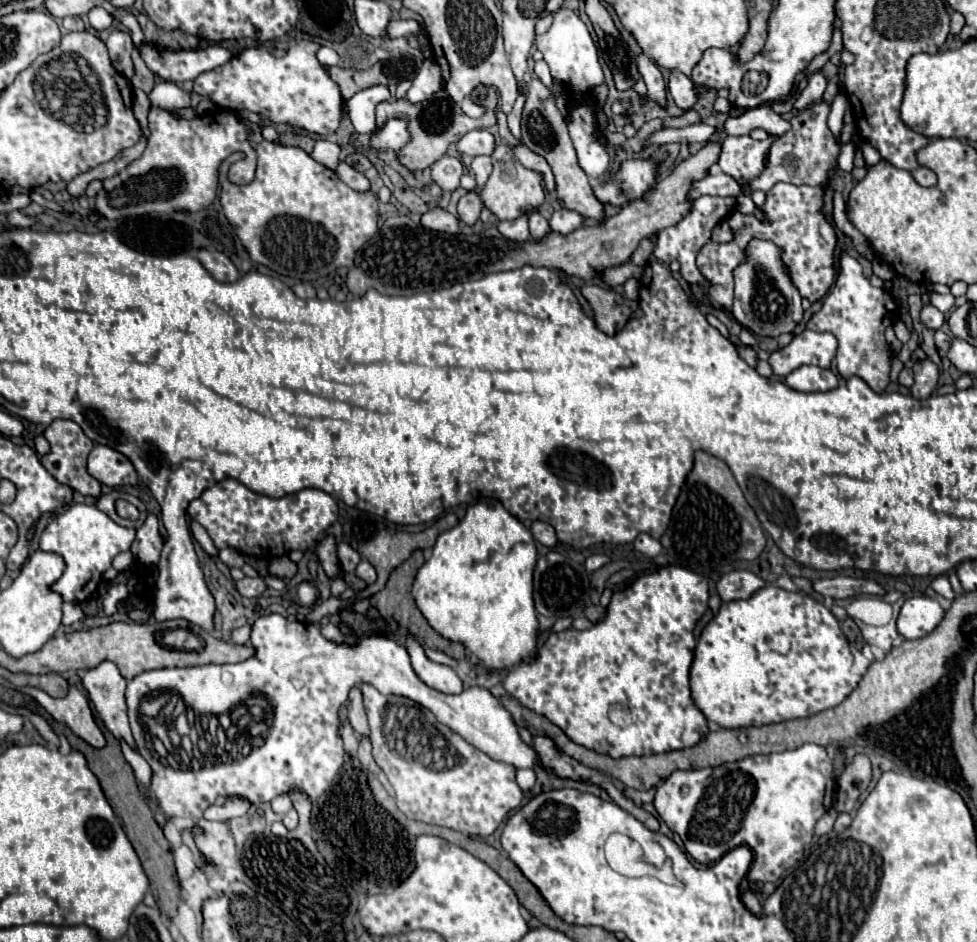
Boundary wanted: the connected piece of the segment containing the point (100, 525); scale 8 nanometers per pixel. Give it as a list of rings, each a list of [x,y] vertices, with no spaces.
[[[70,504],[54,516],[40,536],[40,550],[62,556],[66,564],[64,574],[50,586],[50,590],[58,592],[64,602],[76,602],[76,592],[96,592],[104,572],[112,566],[114,556],[130,550],[134,536],[134,528],[118,526],[94,504]]]

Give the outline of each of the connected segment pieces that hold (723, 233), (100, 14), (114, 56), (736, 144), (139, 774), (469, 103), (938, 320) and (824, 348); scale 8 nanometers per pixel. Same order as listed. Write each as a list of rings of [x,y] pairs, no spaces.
[[[720,224],[720,226],[716,226],[716,230],[712,232],[712,240],[714,242],[730,242],[732,240],[732,230],[730,230],[730,226],[728,224]]]
[[[100,8],[90,10],[88,18],[90,18],[92,28],[94,28],[94,30],[98,30],[98,32],[100,32],[100,30],[108,30],[108,28],[112,26],[112,18],[110,18],[110,14],[108,14],[106,10],[100,10]]]
[[[112,30],[108,40],[106,40],[106,48],[112,60],[112,68],[118,70],[126,80],[130,80],[134,76],[134,64],[132,64],[132,38],[126,30]]]
[[[724,136],[718,156],[718,166],[724,174],[732,176],[740,186],[758,178],[764,164],[764,154],[776,136],[768,140],[752,140],[750,136]]]
[[[120,740],[120,746],[122,746],[122,754],[124,754],[126,762],[132,766],[132,770],[136,774],[136,780],[144,782],[144,786],[148,786],[148,778],[152,778],[152,770],[148,766],[148,762],[144,762],[144,758],[136,752],[136,748],[128,746],[124,740]]]
[[[468,96],[462,104],[460,104],[460,108],[462,108],[462,112],[466,114],[466,116],[470,116],[470,118],[480,118],[482,114],[484,114],[484,106],[482,104],[478,104],[476,100],[472,100],[474,96]]]
[[[928,304],[928,306],[922,308],[922,322],[926,324],[926,328],[938,330],[946,322],[946,318],[944,318],[944,314],[938,308],[934,308],[932,304]]]
[[[804,330],[802,334],[794,336],[788,346],[772,352],[768,364],[772,366],[774,376],[784,378],[804,364],[830,368],[834,356],[836,356],[836,338],[830,332]]]

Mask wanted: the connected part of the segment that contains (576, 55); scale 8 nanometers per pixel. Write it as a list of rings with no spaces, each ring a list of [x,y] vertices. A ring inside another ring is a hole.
[[[560,8],[558,12],[554,12],[554,22],[550,26],[550,30],[546,34],[540,34],[536,36],[536,48],[544,54],[544,62],[550,66],[550,74],[554,80],[558,80],[560,84],[566,86],[566,90],[570,94],[584,94],[588,96],[596,86],[600,86],[604,82],[604,74],[602,74],[602,68],[600,68],[600,62],[598,62],[598,50],[594,46],[594,40],[586,28],[586,24],[568,8]]]

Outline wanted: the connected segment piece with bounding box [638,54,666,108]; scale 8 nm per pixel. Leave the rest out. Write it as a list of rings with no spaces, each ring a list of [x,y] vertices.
[[[644,54],[638,56],[638,66],[640,66],[640,74],[648,86],[648,94],[650,98],[658,104],[658,106],[666,106],[666,82],[658,70],[658,66]]]

